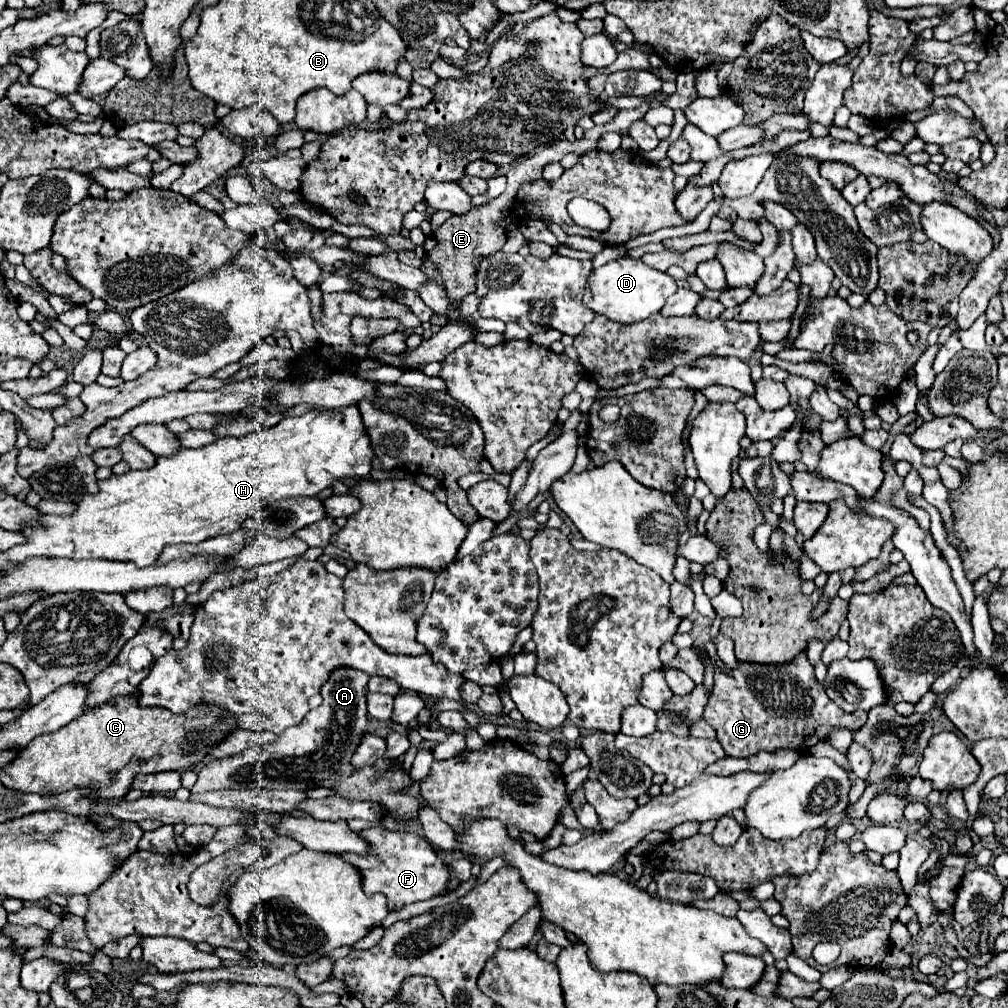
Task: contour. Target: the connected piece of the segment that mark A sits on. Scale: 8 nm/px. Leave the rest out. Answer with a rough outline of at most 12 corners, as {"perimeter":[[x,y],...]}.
{"perimeter":[[340,666],[270,748],[208,762],[192,792],[352,776],[370,676]]}

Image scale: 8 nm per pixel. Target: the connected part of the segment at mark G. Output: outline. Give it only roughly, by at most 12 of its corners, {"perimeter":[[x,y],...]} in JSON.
{"perimeter":[[798,656],[714,672],[704,720],[728,756],[808,752],[856,730]]}

